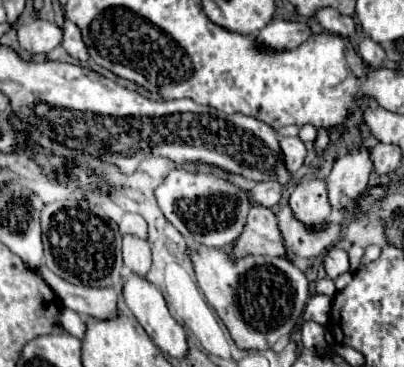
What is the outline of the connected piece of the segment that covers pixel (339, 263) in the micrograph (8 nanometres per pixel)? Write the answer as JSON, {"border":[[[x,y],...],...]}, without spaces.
{"border":[[[329,249],[329,253],[325,255],[323,259],[323,267],[327,271],[327,275],[331,279],[337,279],[341,273],[349,271],[349,257],[347,257],[347,251],[343,249]]]}

